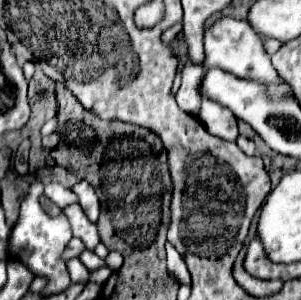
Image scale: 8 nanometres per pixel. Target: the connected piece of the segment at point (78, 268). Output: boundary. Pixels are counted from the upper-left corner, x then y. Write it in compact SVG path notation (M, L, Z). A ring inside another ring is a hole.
M73 258L67 264L69 264L69 274L71 274L73 282L81 282L81 284L89 282L89 270L85 268L85 264L79 258Z

